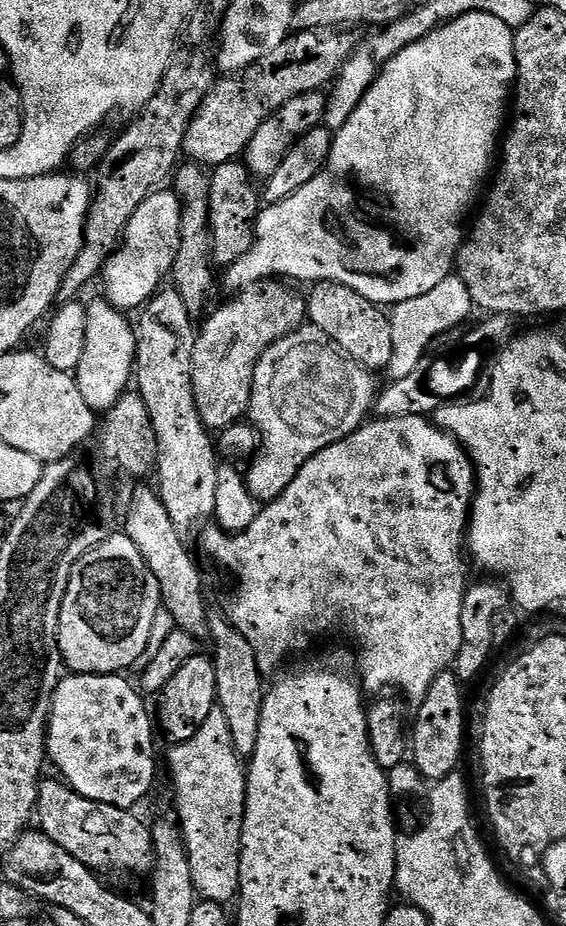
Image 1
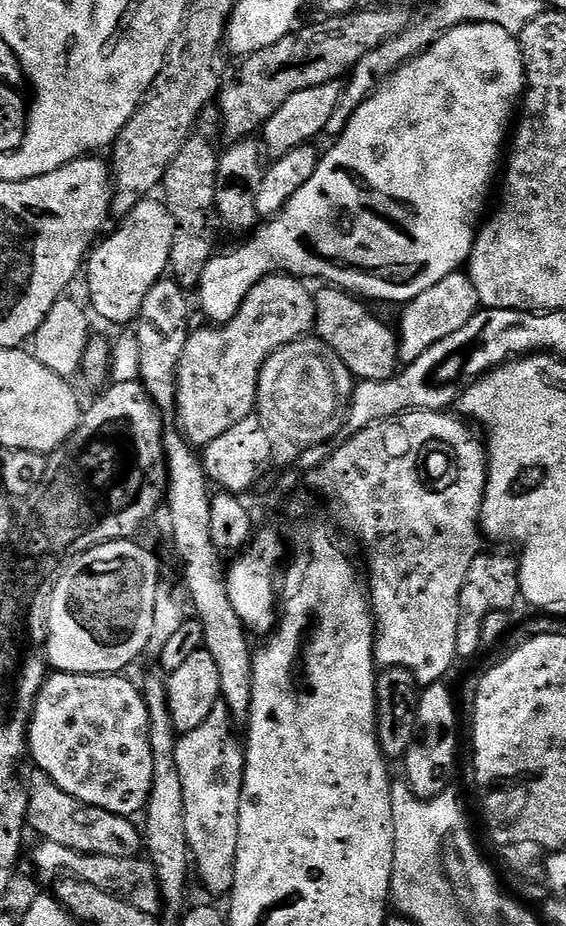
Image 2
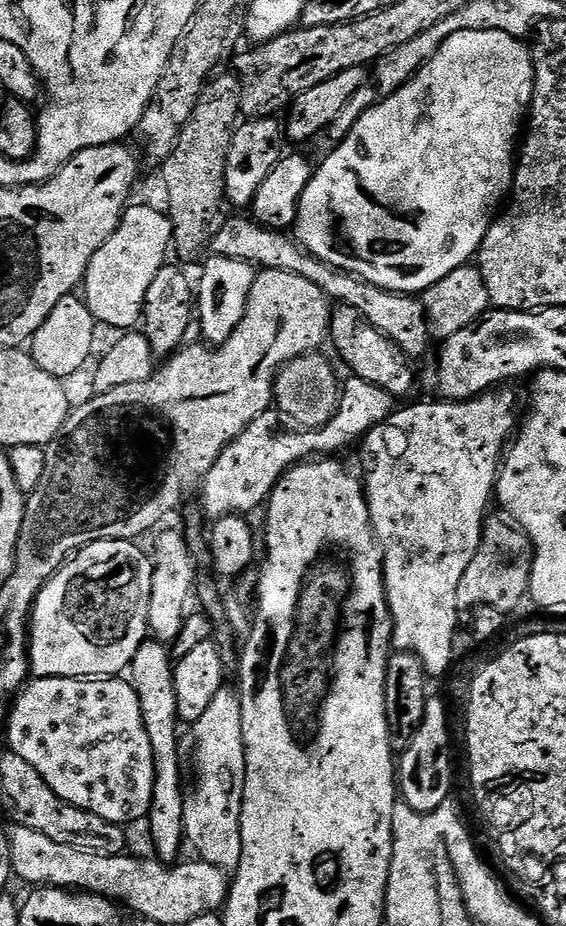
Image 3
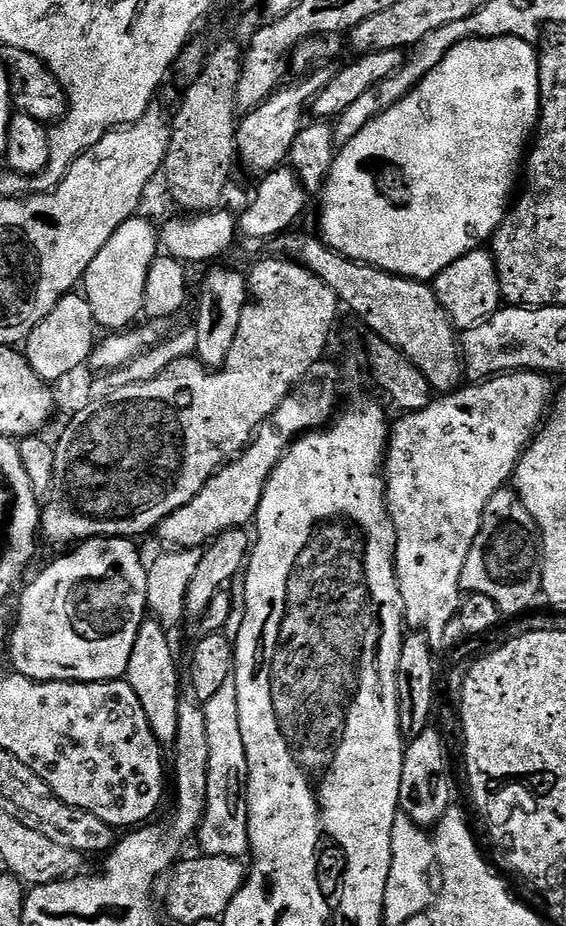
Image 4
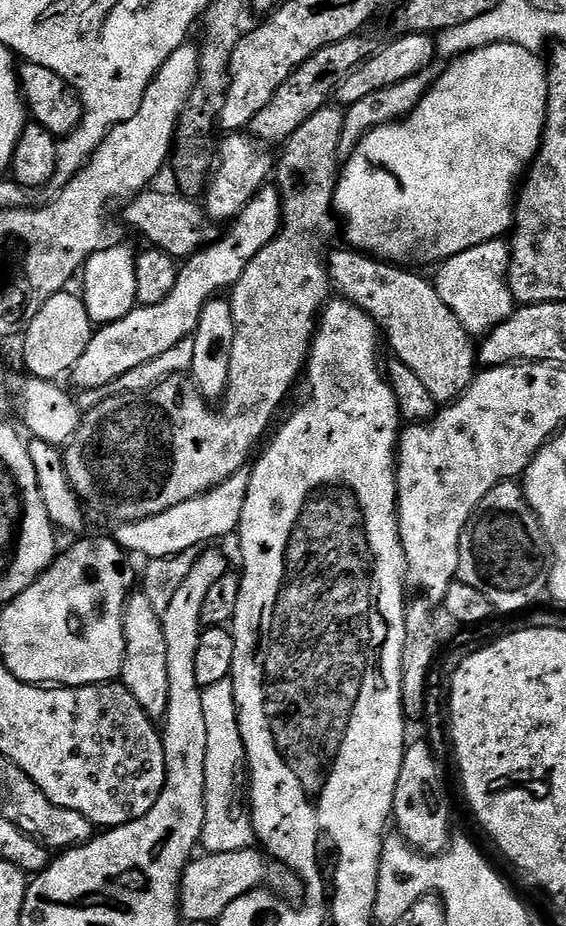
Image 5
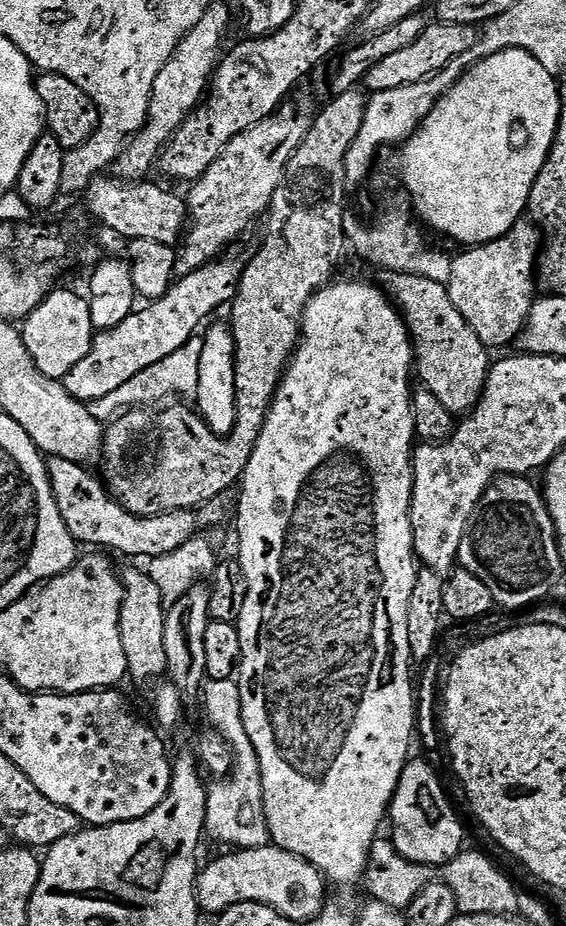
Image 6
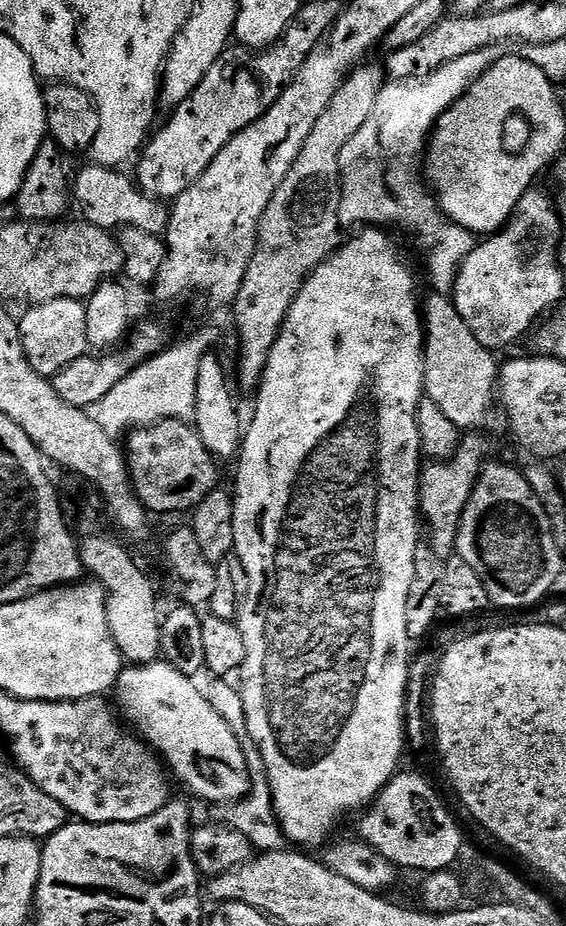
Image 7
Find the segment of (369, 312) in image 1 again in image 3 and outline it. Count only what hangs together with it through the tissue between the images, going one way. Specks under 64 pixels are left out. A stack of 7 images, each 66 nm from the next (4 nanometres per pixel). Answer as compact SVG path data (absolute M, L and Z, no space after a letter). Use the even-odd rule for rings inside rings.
M341 303L333 307L330 344L336 347L337 354L348 363L349 373L352 376L362 378L379 388L385 388L394 398L411 394L412 387L416 384L416 376L412 373L413 361L354 306Z

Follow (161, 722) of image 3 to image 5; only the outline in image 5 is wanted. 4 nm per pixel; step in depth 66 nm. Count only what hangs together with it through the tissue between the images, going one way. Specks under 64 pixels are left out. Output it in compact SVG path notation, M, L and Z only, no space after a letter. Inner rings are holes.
M147 594L133 595L124 612L124 637L126 638L126 654L124 655L124 671L122 683L134 698L138 698L138 706L146 710L146 714L154 722L163 721L170 702L170 673L166 666L166 634L161 613L152 604Z

